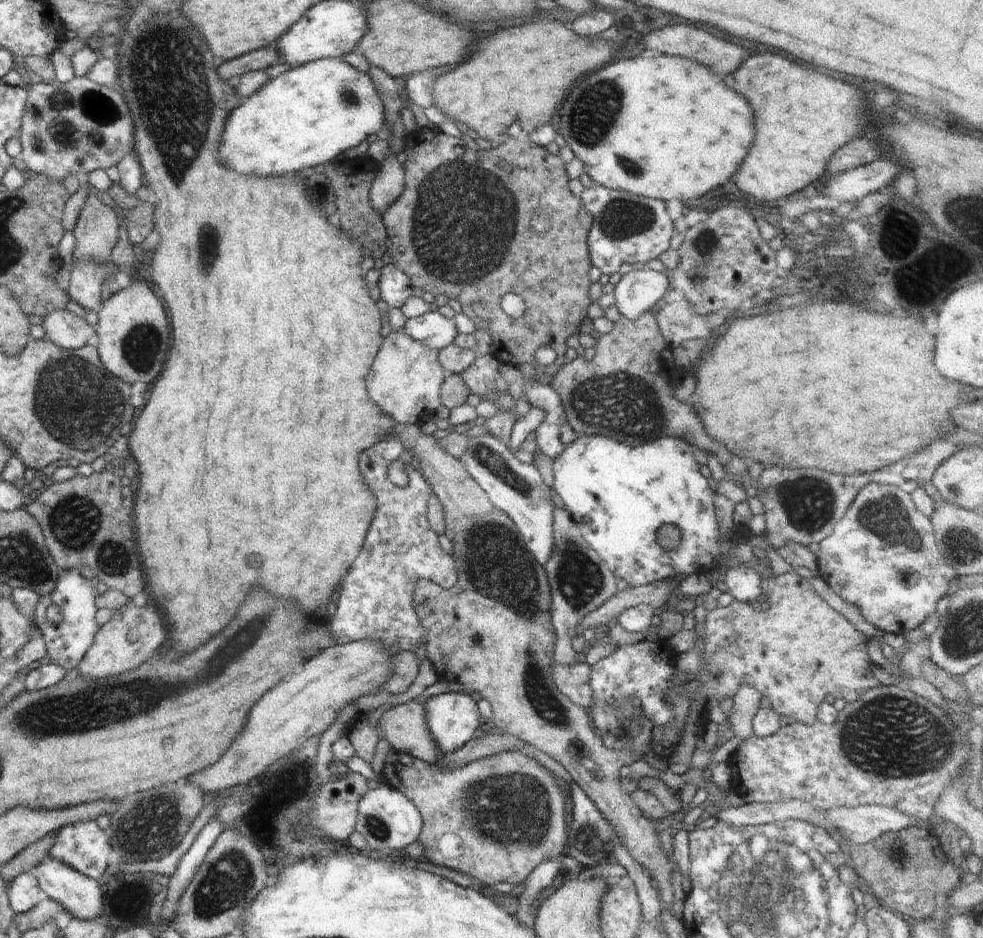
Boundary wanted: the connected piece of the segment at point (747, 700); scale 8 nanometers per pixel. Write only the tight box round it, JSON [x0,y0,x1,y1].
[727,684,763,740]

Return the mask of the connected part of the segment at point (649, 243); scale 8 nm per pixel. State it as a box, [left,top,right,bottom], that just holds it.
[580,182,674,276]

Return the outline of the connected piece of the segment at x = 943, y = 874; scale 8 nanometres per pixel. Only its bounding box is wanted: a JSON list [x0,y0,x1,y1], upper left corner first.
[846,826,960,921]

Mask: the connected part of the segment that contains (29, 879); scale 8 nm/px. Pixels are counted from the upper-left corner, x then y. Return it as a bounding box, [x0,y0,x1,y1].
[9,872,43,914]

